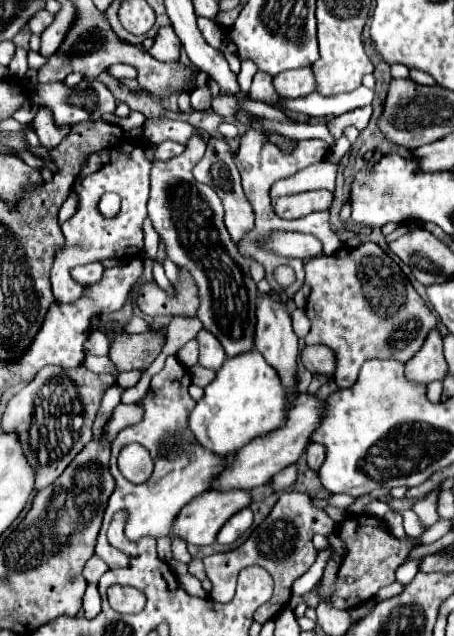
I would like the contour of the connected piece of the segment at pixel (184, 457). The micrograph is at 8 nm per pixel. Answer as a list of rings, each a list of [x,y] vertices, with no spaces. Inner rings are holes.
[[[170,356],[166,360],[166,366],[162,368],[162,372],[152,378],[146,396],[138,402],[144,410],[142,420],[138,424],[132,424],[132,426],[120,430],[120,434],[112,442],[110,474],[116,478],[116,488],[114,488],[112,496],[108,498],[108,506],[104,512],[104,524],[102,524],[102,530],[98,536],[98,544],[96,544],[96,554],[100,554],[100,558],[104,558],[104,562],[110,568],[124,568],[130,562],[130,558],[122,550],[112,548],[106,540],[106,530],[110,526],[114,512],[118,512],[118,510],[128,512],[126,536],[130,540],[138,540],[142,536],[152,536],[152,538],[170,536],[172,524],[174,524],[178,512],[192,498],[210,490],[212,482],[222,474],[222,470],[226,470],[226,456],[214,454],[212,450],[200,446],[188,428],[188,416],[196,406],[196,402],[188,394],[190,384],[192,384],[190,370],[184,368],[178,362],[178,358]],[[132,442],[142,444],[150,452],[150,456],[154,456],[154,474],[148,482],[144,482],[140,486],[128,482],[116,466],[118,452],[126,444],[132,444]]]

